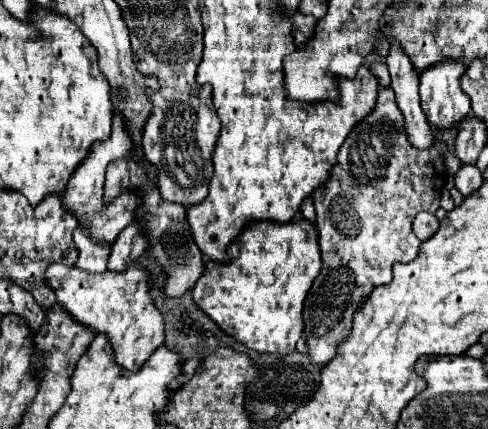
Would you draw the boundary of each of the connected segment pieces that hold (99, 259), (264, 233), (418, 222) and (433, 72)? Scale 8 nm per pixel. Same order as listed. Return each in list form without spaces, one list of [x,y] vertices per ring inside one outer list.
[[[82,226],[74,230],[74,244],[80,252],[76,268],[84,272],[92,272],[92,274],[100,274],[106,270],[108,254],[110,254],[110,248],[106,244],[96,244],[90,236],[84,234]]]
[[[306,220],[278,224],[278,222],[254,222],[250,228],[246,228],[236,242],[228,248],[230,260],[224,264],[206,262],[204,276],[196,282],[192,290],[194,304],[212,318],[220,330],[224,330],[228,336],[242,342],[246,348],[266,354],[292,354],[296,350],[296,342],[302,336],[302,306],[308,294],[308,288],[312,286],[312,280],[320,274],[322,262],[320,262],[320,246],[314,224]]]
[[[420,212],[412,222],[412,230],[422,242],[426,242],[438,230],[438,218],[430,212]]]
[[[442,62],[436,64],[420,74],[420,98],[422,98],[422,110],[432,126],[438,130],[450,130],[458,126],[464,118],[470,114],[470,100],[460,88],[460,78],[464,74],[466,66],[460,62]]]

